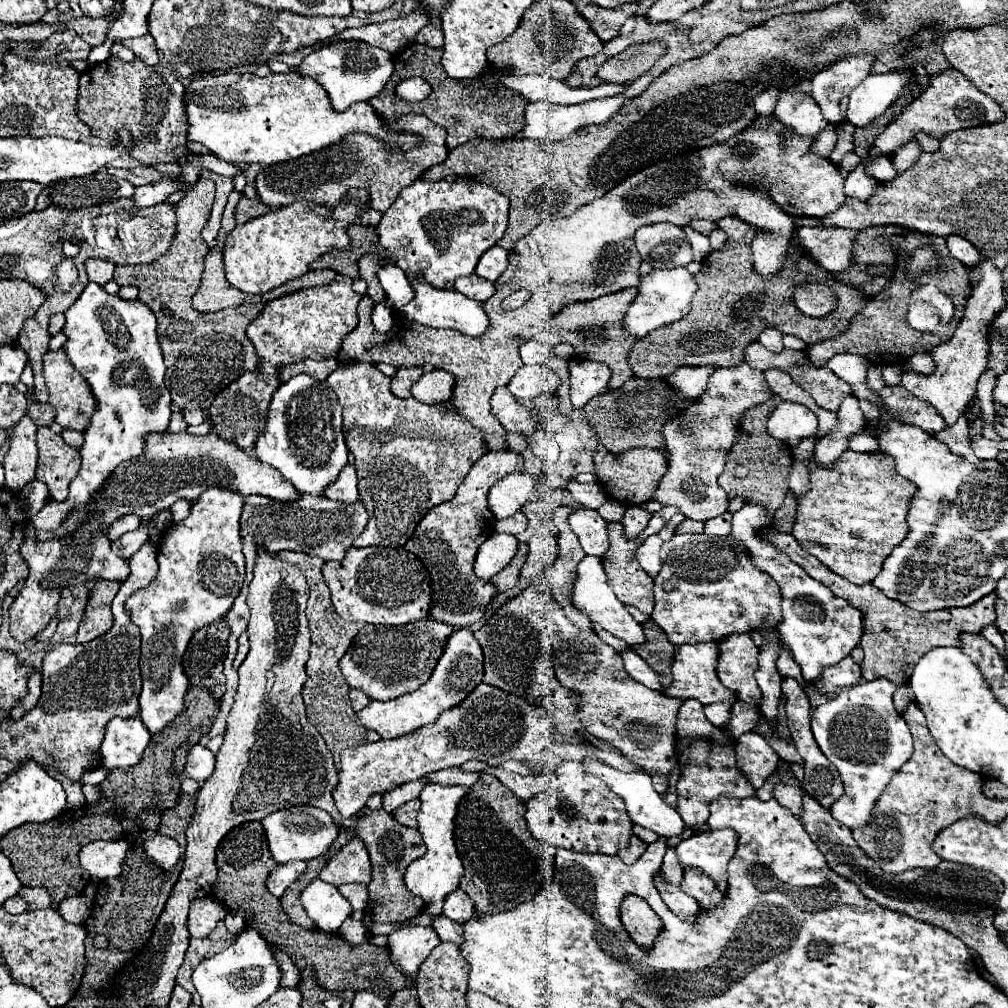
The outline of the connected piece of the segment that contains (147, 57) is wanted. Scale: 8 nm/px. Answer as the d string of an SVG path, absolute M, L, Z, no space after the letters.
M147 34L143 38L137 38L137 40L123 40L123 46L131 48L135 52L135 56L149 66L155 66L159 62L157 46L155 46L155 40L151 38L151 34Z

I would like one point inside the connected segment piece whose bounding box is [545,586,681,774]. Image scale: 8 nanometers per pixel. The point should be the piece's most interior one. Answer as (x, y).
(640, 723)

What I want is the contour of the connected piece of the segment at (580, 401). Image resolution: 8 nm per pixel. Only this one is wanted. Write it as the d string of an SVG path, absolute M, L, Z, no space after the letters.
M575 358L569 362L569 374L571 404L575 408L583 408L591 398L607 390L612 373L604 363Z

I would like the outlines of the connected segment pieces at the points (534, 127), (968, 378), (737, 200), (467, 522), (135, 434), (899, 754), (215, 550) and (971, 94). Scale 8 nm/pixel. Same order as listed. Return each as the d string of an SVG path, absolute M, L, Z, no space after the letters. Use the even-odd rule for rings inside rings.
M623 96L615 98L601 98L601 100L591 100L591 102L581 102L573 106L561 106L561 104L549 104L549 102L531 102L527 104L527 116L525 116L525 126L523 126L523 136L527 138L539 138L547 142L557 142L567 138L571 132L577 128L589 126L589 124L605 124L611 120L613 114L617 114L625 104Z
M983 260L979 264L979 268L981 268L981 280L973 288L973 294L969 296L969 300L965 304L965 316L959 324L959 328L955 330L955 334L949 342L939 344L931 352L931 356L935 360L935 366L937 366L935 374L933 376L921 376L921 374L915 374L907 368L903 370L901 386L907 388L919 400L925 400L935 410L939 410L939 414L943 416L947 426L953 426L957 422L957 418L967 410L967 406L973 402L973 398L977 394L975 392L977 380L979 380L981 372L987 368L987 356L989 356L987 334L989 334L989 326L993 324L995 316L1005 308L1003 272L995 270L995 266L987 260Z
M719 144L719 146L709 146L707 150L693 150L681 156L675 156L665 162L657 162L655 166L643 168L641 172L635 172L633 178L627 178L613 190L609 190L605 196L581 206L575 210L575 214L559 220L545 220L539 226L535 226L527 236L523 236L515 248L509 252L509 266L507 270L497 278L495 282L495 294L483 302L483 308L491 320L489 330L479 336L471 338L465 336L457 330L435 330L423 324L415 324L407 320L405 316L397 316L397 330L389 330L387 334L381 334L373 328L371 322L371 312L375 308L375 302L365 295L359 302L359 326L343 340L343 352L347 354L349 360L355 362L369 362L369 364L391 364L395 368L409 368L409 366L423 366L423 364L433 364L439 370L447 370L455 376L455 388L451 396L451 404L455 406L455 412L461 414L465 420L469 420L473 426L477 426L483 432L485 444L489 452L497 450L507 450L507 440L505 440L505 430L495 420L489 412L489 398L493 396L497 386L507 386L507 382L513 378L515 370L523 366L519 358L519 346L533 338L539 328L543 328L545 322L549 322L559 310L563 310L571 302L587 302L595 300L613 292L619 292L623 288L639 286L639 252L635 250L633 234L637 228L645 224L655 224L655 222L671 222L671 224L689 224L691 220L709 220L709 222L719 222L725 216L737 216L743 218L745 222L751 222L753 226L759 226L759 236L751 243L753 250L753 264L759 276L769 276L777 274L779 266L783 264L783 248L787 248L787 238L795 230L795 222L789 214L783 214L771 198L767 198L767 192L763 188L747 188L739 186L731 180L719 178L719 162L729 158L733 152L743 152L747 146L735 144ZM515 290L529 290L531 298L517 310L503 310L501 302Z
M499 452L499 454L483 454L463 484L457 488L453 500L435 506L415 528L415 534L409 538L405 548L413 552L425 566L431 578L431 610L429 616L437 622L453 624L459 628L469 628L477 620L483 618L489 602L499 592L491 582L483 582L473 572L473 562L479 546L495 532L495 516L487 508L489 488L503 478L503 474L511 474L515 470L523 470L523 458L517 452Z
M89 282L87 288L81 292L77 302L65 312L65 336L67 344L63 346L73 366L81 372L81 376L89 382L95 398L97 398L97 410L91 418L89 428L83 432L85 444L79 448L81 454L81 470L77 478L69 486L69 498L65 502L53 502L47 500L47 486L43 482L33 480L21 490L21 508L27 512L29 520L33 518L33 524L37 530L49 530L55 532L61 526L61 520L69 516L75 504L87 504L91 500L91 494L103 486L107 480L107 474L119 466L121 462L133 458L135 454L143 452L143 436L149 432L165 432L171 418L171 396L169 390L163 384L165 376L165 362L161 356L159 340L155 334L155 314L145 306L141 300L123 300L117 294L107 294L103 286Z
M883 678L843 688L837 698L815 708L811 716L813 736L821 752L837 766L845 784L843 796L831 806L831 816L847 828L867 826L879 794L913 752L909 726L891 700L895 690L897 686Z
M211 488L205 490L199 500L191 506L189 516L175 524L175 530L167 530L159 550L157 550L157 562L159 562L159 574L151 582L147 590L135 592L133 598L127 600L127 612L131 614L131 620L141 630L141 678L143 678L143 690L139 696L139 716L133 718L113 718L105 728L105 738L101 742L101 760L107 770L113 768L125 768L129 764L137 764L143 756L143 750L147 748L151 734L149 730L163 730L181 710L183 710L183 696L189 688L189 680L183 672L183 656L189 646L189 640L193 634L211 624L213 620L219 620L227 614L233 600L237 598L241 584L245 580L245 558L241 552L241 536L239 536L239 518L243 510L243 496L231 494L231 490L219 490Z
M947 68L941 74L933 76L929 88L919 98L915 98L909 106L905 106L901 116L895 118L879 134L879 140L875 140L875 148L879 144L881 154L891 154L897 146L903 146L903 142L911 140L917 132L925 132L925 134L931 134L933 138L941 140L945 134L949 134L953 130L973 128L973 126L981 126L981 124L993 124L997 120L1003 120L1003 110L999 108L999 104L995 104L993 98L989 98L987 94L977 90L975 84L967 80L967 76L963 76L955 68Z

